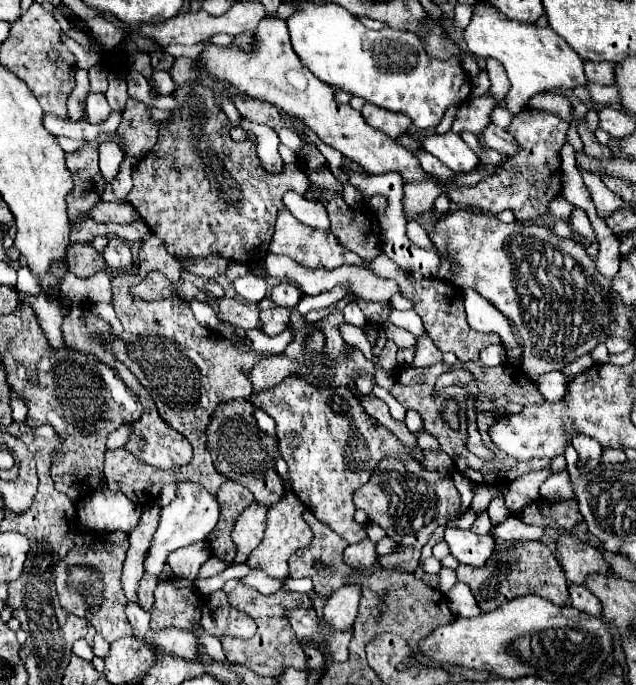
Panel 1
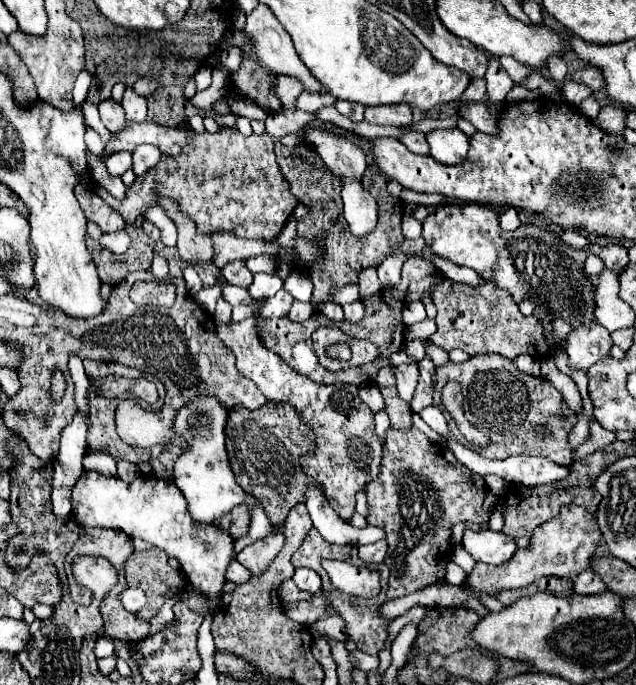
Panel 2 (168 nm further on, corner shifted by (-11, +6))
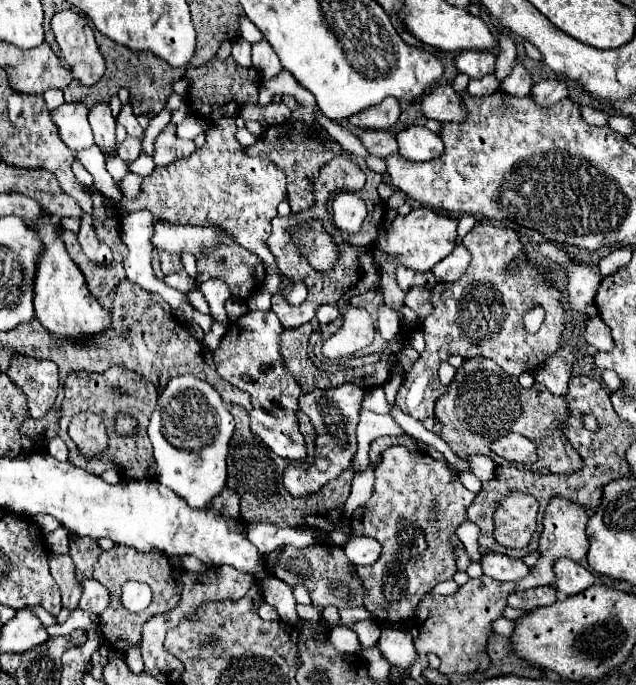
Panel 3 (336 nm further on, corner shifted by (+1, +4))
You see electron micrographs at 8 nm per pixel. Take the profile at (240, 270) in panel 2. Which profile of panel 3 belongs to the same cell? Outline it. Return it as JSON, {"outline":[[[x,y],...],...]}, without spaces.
{"outline":[[[216,278],[216,280],[208,280],[200,286],[200,292],[204,294],[208,306],[210,306],[210,316],[214,322],[226,322],[226,308],[224,302],[230,298],[228,296],[228,286]]]}

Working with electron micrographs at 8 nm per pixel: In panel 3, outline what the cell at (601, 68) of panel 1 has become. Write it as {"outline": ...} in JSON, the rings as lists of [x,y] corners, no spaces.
{"outline":[[[542,80],[542,82],[534,84],[532,92],[530,92],[530,98],[540,108],[548,108],[548,106],[560,102],[566,96],[568,96],[568,88],[560,80]]]}

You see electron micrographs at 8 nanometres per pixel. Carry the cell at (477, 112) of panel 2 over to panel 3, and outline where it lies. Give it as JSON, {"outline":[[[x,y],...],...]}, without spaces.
{"outline":[[[448,82],[434,84],[430,92],[422,94],[422,112],[426,118],[438,122],[452,122],[464,118],[460,94],[456,94]]]}

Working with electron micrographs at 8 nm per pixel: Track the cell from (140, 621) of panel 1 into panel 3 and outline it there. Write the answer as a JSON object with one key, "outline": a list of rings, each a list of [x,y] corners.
{"outline":[[[82,580],[82,598],[80,608],[90,614],[100,614],[104,608],[108,608],[108,590],[96,582],[96,580]]]}

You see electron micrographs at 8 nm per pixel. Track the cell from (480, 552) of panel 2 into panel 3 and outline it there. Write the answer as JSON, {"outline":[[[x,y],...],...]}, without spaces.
{"outline":[[[492,552],[488,556],[482,554],[480,564],[482,564],[486,576],[492,576],[500,582],[520,580],[530,572],[530,568],[522,560],[516,560],[516,558],[504,556],[504,554],[492,554]]]}

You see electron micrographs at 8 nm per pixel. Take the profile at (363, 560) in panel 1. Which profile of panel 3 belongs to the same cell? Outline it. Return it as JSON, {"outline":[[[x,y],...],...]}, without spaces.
{"outline":[[[352,538],[344,546],[344,552],[354,566],[370,566],[380,558],[382,546],[374,538]]]}

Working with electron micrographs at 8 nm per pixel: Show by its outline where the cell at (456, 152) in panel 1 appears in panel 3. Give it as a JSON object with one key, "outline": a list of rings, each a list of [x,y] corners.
{"outline":[[[410,126],[396,134],[398,154],[412,162],[426,162],[440,156],[444,144],[438,134],[424,126]]]}

